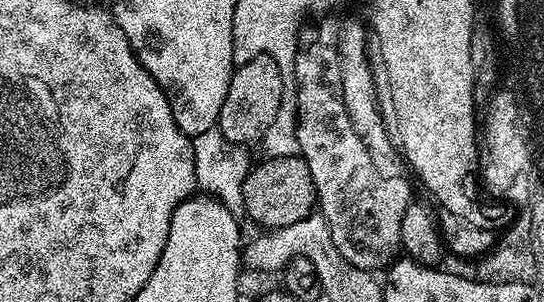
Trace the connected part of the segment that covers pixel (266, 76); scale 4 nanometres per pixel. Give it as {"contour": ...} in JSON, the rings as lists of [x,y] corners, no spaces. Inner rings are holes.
{"contour":[[[256,56],[246,64],[238,64],[233,69],[231,86],[227,86],[227,98],[223,98],[221,113],[217,119],[217,128],[221,135],[233,144],[250,146],[264,141],[275,114],[283,102],[283,77],[279,66],[271,56]]]}

